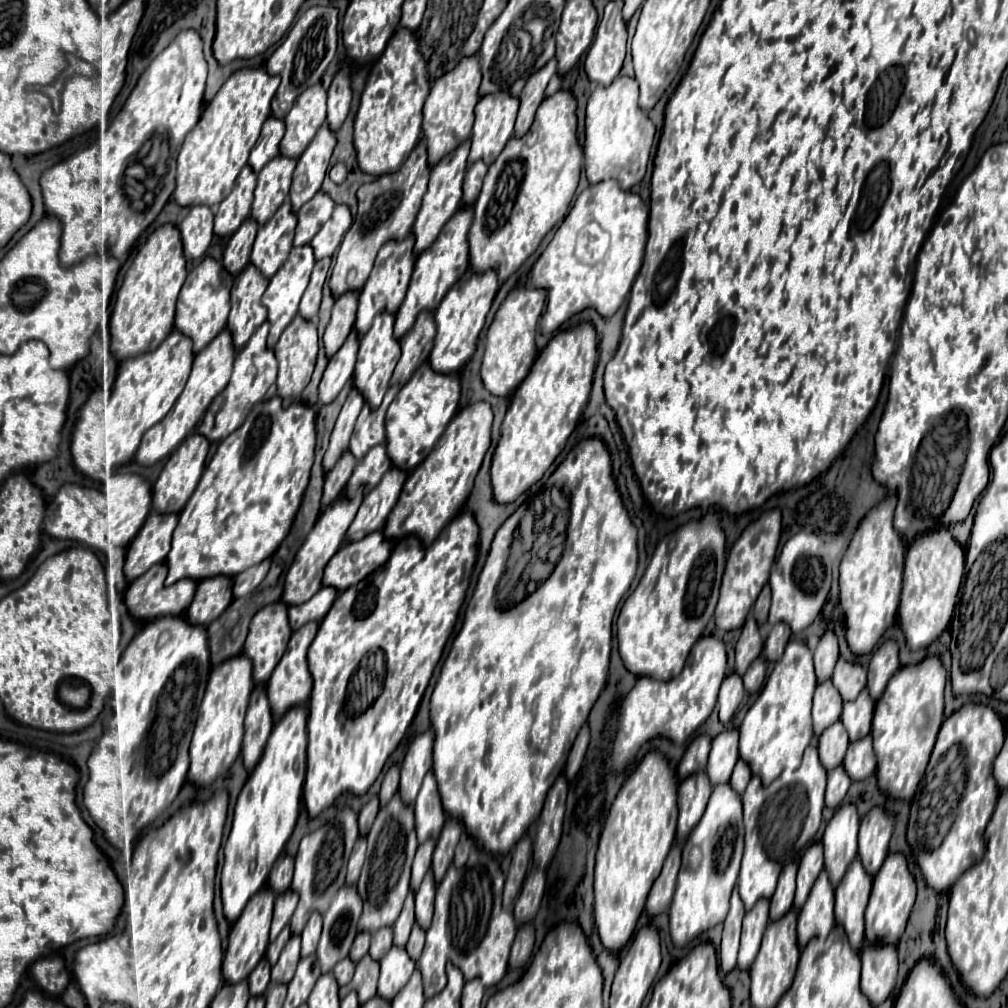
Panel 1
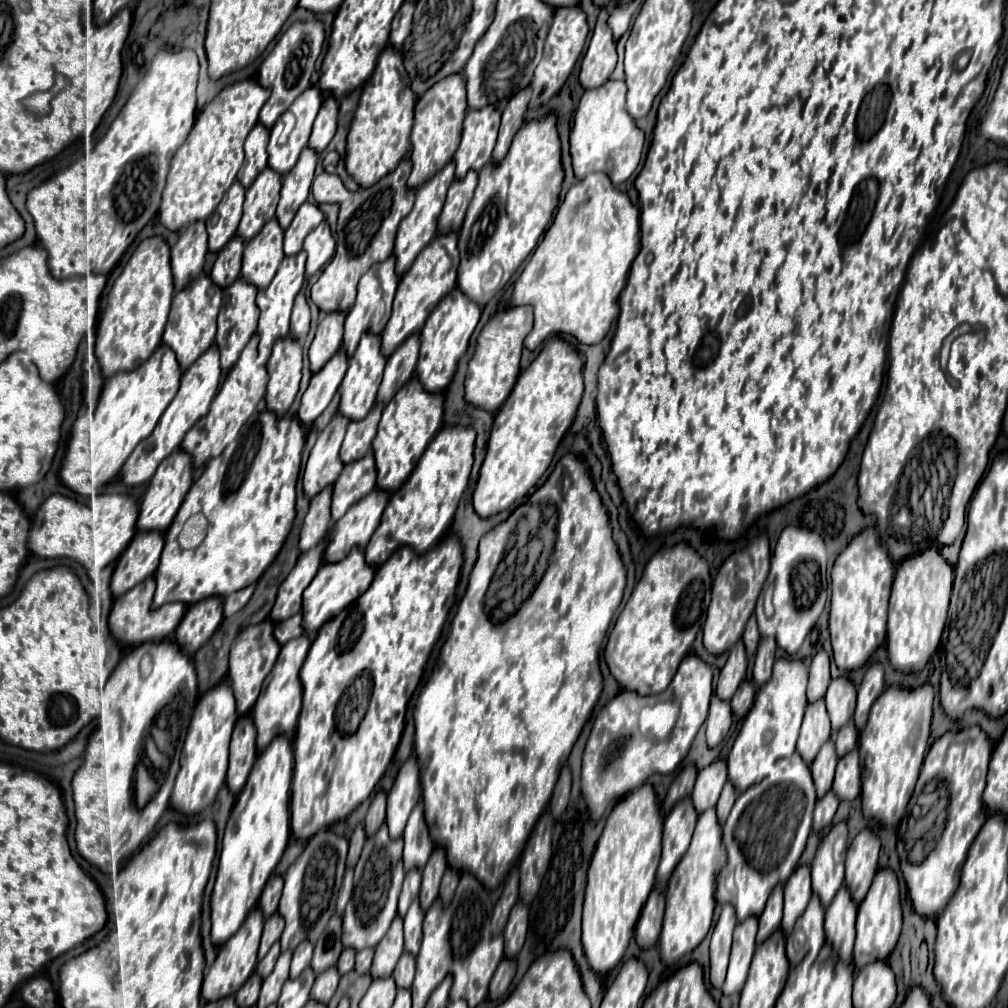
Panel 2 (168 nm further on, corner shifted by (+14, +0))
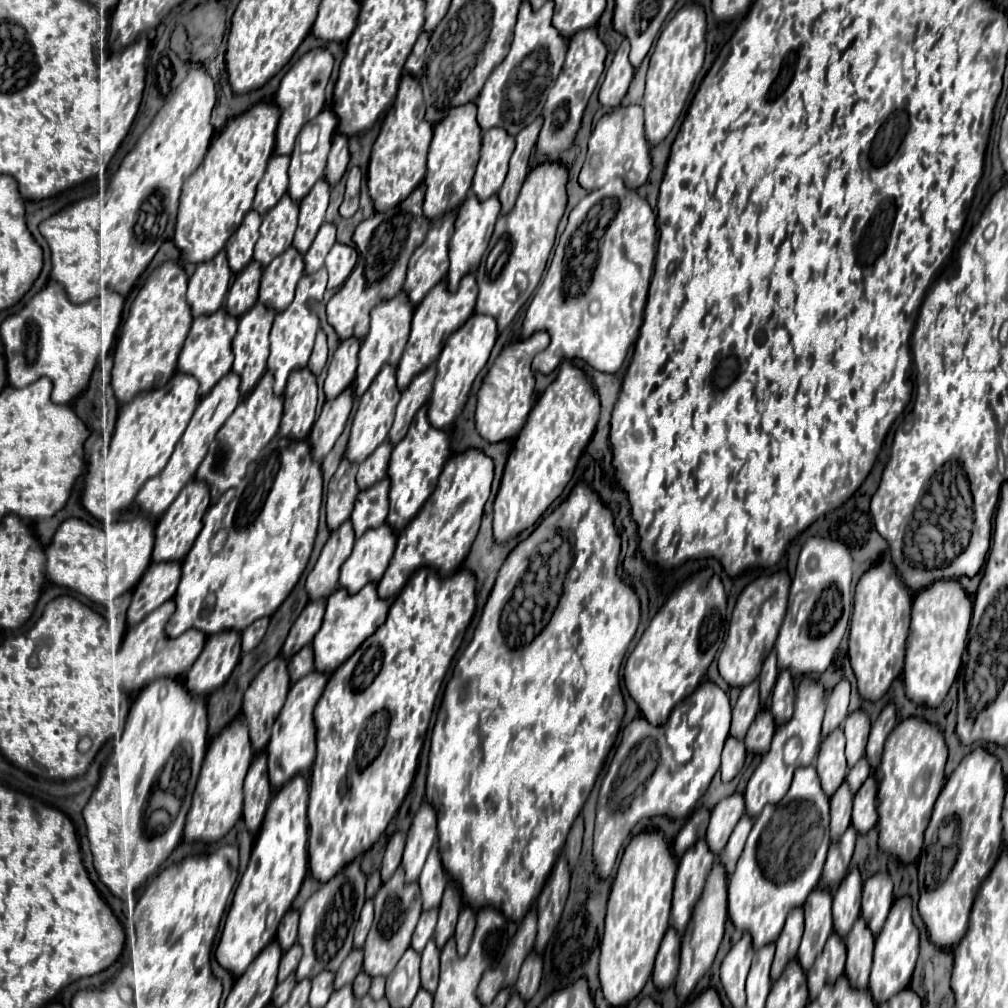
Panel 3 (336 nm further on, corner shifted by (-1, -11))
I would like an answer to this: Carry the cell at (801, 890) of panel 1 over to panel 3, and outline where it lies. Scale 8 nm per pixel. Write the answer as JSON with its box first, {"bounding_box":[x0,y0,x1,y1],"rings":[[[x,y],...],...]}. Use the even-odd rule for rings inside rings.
{"bounding_box":[797,888,833,970],"rings":[[[815,888],[807,896],[803,910],[805,910],[805,932],[803,932],[797,960],[803,966],[803,970],[809,970],[813,966],[817,954],[823,950],[827,936],[833,932],[831,894]]]}

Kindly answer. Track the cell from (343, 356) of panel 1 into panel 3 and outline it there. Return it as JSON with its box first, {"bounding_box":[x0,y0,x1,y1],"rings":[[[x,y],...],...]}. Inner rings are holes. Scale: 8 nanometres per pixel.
{"bounding_box":[309,386,355,462],"rings":[[[349,386],[337,398],[327,400],[323,404],[321,416],[313,424],[313,430],[311,430],[311,436],[309,436],[309,442],[311,442],[311,448],[313,448],[313,458],[317,462],[321,462],[327,456],[327,452],[333,448],[335,440],[341,436],[345,422],[351,414],[353,390],[355,388]]]}

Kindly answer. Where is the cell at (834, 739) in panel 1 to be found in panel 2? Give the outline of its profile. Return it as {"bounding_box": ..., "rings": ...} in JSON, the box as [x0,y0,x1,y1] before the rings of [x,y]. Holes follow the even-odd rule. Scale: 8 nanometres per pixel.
{"bounding_box":[810,741,838,795],"rings":[[[828,741],[828,743],[824,743],[824,747],[818,753],[818,757],[810,765],[812,779],[814,779],[818,795],[826,795],[830,791],[834,771],[836,771],[836,763],[838,763],[838,757],[836,757],[836,751],[834,751],[834,743]]]}

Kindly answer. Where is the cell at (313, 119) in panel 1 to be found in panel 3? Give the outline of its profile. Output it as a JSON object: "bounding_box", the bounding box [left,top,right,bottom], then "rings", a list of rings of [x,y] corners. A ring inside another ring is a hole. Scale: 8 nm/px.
{"bounding_box":[289,108,337,202],"rings":[[[325,108],[313,120],[306,123],[300,131],[291,154],[291,166],[289,166],[289,196],[293,200],[299,202],[301,198],[305,198],[307,192],[311,190],[311,186],[323,176],[327,154],[331,148],[331,138],[335,134],[335,130],[337,130],[335,114]]]}

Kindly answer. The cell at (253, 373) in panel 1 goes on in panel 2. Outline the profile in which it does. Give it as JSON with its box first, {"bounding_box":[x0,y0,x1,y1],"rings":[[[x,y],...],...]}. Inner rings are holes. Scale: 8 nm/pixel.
{"bounding_box":[182,335,268,467],"rings":[[[254,335],[250,339],[250,343],[246,345],[246,349],[242,351],[236,365],[232,367],[232,371],[226,375],[218,395],[214,397],[214,401],[210,405],[208,415],[202,417],[196,423],[196,427],[192,427],[186,433],[186,437],[182,441],[182,451],[186,451],[188,455],[194,457],[192,459],[194,467],[200,467],[200,465],[208,463],[208,459],[212,459],[212,457],[218,457],[224,451],[224,447],[232,439],[236,439],[236,435],[240,433],[240,427],[248,421],[248,417],[258,409],[258,403],[266,393],[268,373],[266,373],[266,367],[260,367],[256,363],[256,355],[258,355],[258,337]]]}

